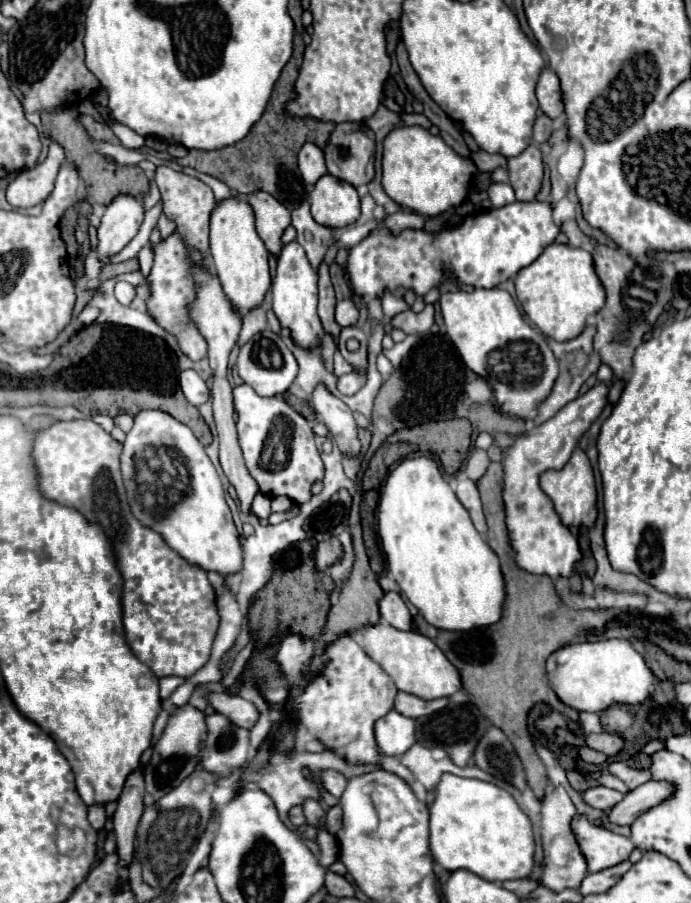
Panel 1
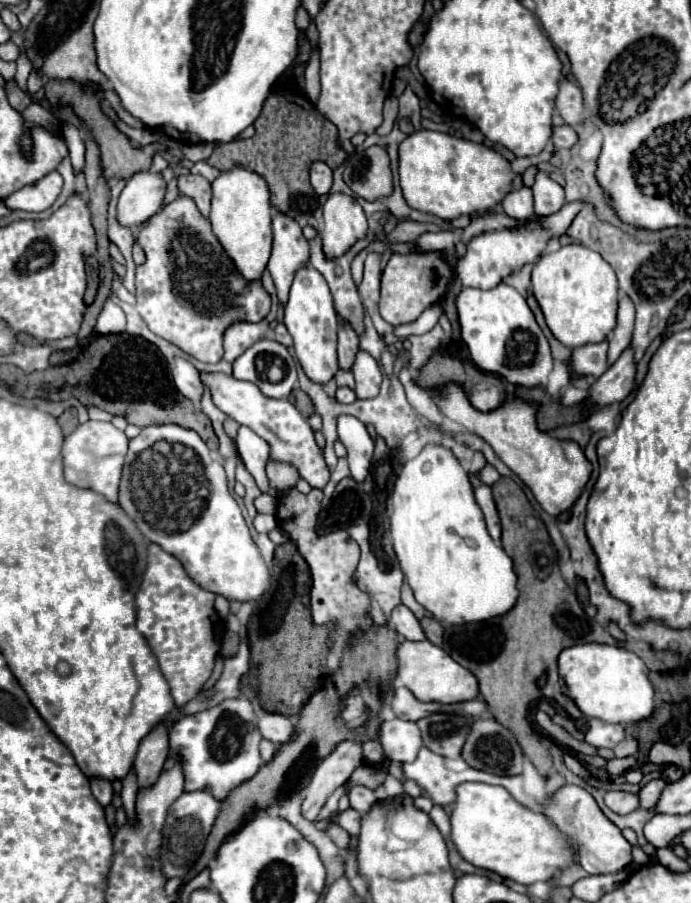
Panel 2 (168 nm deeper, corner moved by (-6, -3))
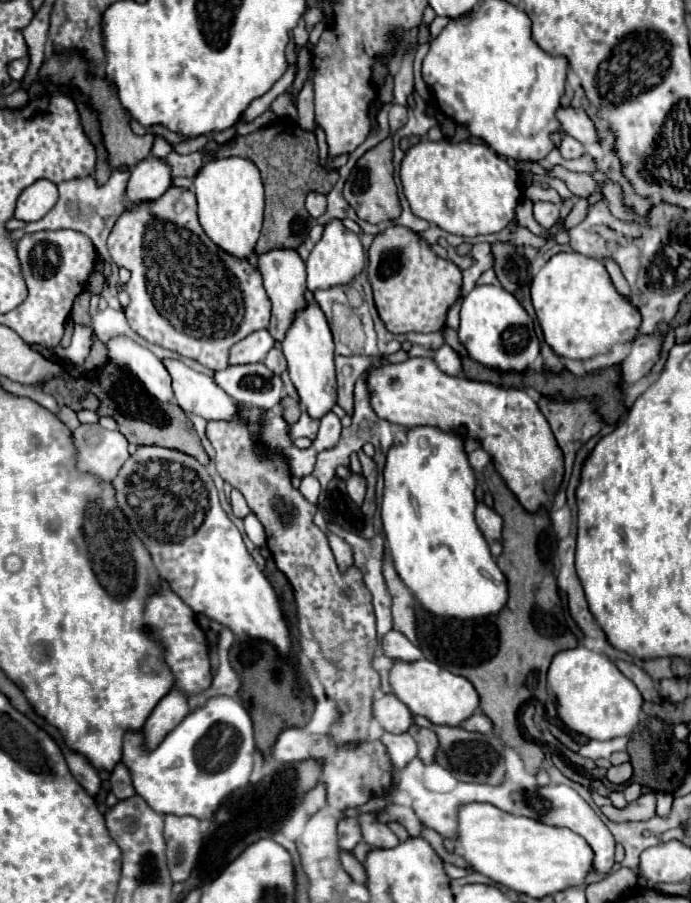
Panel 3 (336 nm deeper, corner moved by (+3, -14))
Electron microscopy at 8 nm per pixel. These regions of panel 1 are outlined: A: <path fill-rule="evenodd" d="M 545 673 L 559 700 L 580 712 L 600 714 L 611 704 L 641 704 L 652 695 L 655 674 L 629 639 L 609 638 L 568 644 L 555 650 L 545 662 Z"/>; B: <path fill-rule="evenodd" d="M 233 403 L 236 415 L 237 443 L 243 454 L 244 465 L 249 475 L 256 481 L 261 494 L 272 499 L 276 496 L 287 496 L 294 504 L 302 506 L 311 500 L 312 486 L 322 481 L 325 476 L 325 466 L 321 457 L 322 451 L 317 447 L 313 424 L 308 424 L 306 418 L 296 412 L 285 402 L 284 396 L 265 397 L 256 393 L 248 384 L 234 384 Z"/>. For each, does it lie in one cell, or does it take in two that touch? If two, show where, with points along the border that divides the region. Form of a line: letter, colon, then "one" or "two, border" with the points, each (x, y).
A: one
B: one

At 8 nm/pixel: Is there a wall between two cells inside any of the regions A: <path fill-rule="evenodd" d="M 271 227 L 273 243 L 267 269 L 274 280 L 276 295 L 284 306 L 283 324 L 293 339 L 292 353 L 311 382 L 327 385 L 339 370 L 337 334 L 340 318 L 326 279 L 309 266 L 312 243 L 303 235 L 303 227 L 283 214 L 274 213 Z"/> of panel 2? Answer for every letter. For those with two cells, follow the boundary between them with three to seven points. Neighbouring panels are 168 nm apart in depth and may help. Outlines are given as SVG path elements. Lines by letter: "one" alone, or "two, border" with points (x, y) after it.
A: two, border (309, 266), (302, 266), (293, 276), (284, 306)

